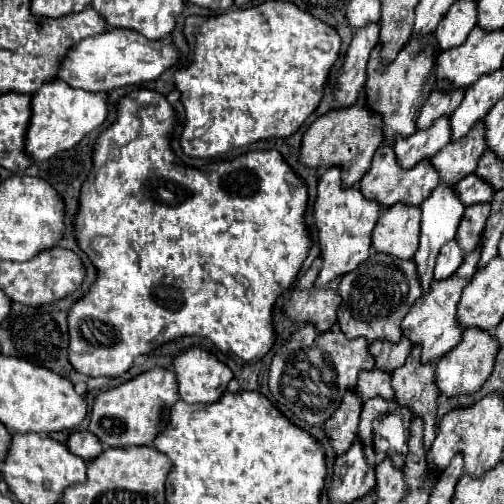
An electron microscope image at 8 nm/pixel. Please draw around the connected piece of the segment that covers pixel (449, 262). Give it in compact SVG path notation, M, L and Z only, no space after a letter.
M450 240L448 244L444 244L438 258L436 258L434 280L450 278L458 270L458 266L462 264L462 258L464 258L464 254L462 254L460 246L456 244L456 240Z

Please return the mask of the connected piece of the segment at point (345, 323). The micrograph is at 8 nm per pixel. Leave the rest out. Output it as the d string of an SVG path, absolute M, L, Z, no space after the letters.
M372 254L364 264L360 264L360 268L342 276L338 294L342 302L336 314L344 336L366 338L368 344L372 344L374 340L396 342L402 338L400 322L408 314L410 306L422 296L422 290L412 260L402 262L388 254Z

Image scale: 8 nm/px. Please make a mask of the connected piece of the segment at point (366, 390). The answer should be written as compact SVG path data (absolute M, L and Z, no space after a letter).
M380 370L360 372L354 392L356 392L356 396L360 396L360 402L370 400L372 396L392 400L394 392L392 392L392 386L390 386L390 372L380 372Z

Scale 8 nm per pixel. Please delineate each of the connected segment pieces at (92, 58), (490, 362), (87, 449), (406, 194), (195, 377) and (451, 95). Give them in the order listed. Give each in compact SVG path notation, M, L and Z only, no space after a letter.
M108 28L100 36L90 36L82 40L64 56L64 64L60 66L60 74L56 78L68 80L72 88L88 88L88 92L108 92L114 88L142 84L158 78L164 70L168 70L178 60L178 50L168 40L148 40L138 32Z
M466 328L462 334L462 340L456 348L452 348L452 352L448 352L446 356L442 356L436 364L436 388L440 396L460 396L460 394L474 394L482 388L482 384L486 382L486 378L492 374L494 362L496 362L496 340L492 340L492 336L480 328Z
M76 430L70 434L68 442L66 442L68 450L76 456L80 456L84 462L90 462L94 460L100 452L102 452L102 446L100 446L100 440L88 432L88 430Z
M382 144L382 146L374 152L372 166L370 166L370 170L362 176L358 188L360 188L362 196L368 196L370 200L376 200L378 204L382 204L384 208L388 208L388 206L394 206L394 204L398 204L398 202L408 204L408 206L420 206L420 204L430 196L430 192L432 192L436 186L438 186L438 172L432 168L432 164L430 164L428 160L418 162L412 170L404 170L404 168L400 168L400 164L396 162L394 150L388 148L386 144Z
M192 346L174 358L178 394L188 404L212 404L226 392L232 372L214 354Z
M434 90L420 110L416 128L428 128L440 116L450 116L460 106L462 96L464 96L462 90L448 90L448 92Z

